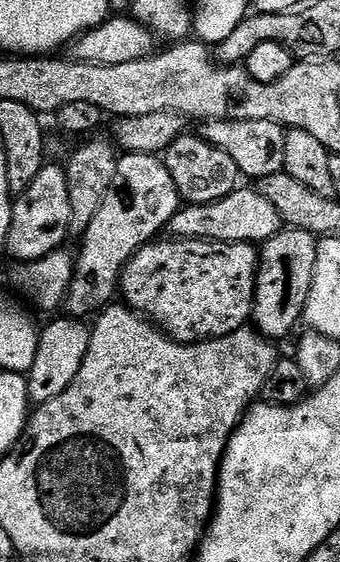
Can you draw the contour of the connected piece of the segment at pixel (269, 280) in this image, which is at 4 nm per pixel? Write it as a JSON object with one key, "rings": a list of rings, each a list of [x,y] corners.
{"rings":[[[284,228],[262,242],[259,273],[255,277],[255,306],[251,312],[254,328],[262,337],[287,337],[303,320],[303,308],[313,287],[313,271],[317,267],[319,241],[314,233]]]}

